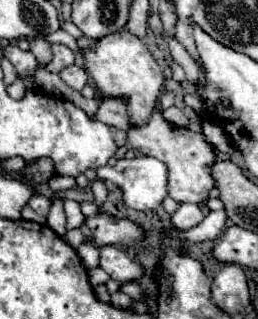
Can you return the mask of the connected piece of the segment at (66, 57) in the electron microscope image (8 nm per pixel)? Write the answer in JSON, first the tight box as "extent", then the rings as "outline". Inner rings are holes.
{"extent":[45,44,75,72],"outline":[[[53,44],[51,48],[53,48],[53,60],[51,60],[51,64],[45,66],[45,70],[49,70],[49,72],[59,72],[61,68],[65,68],[65,66],[69,66],[69,64],[75,62],[75,54],[73,54],[67,46]]]}

